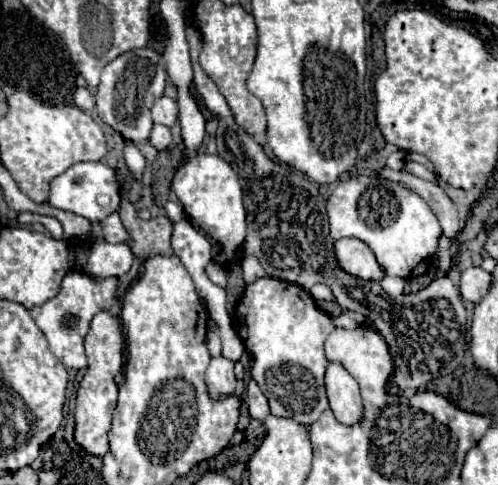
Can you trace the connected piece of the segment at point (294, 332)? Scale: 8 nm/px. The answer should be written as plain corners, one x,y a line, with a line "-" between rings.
260,278
246,286
236,316
238,334
252,354
252,378
270,402
270,412
280,418
292,418
304,426
314,424
328,408
324,372
328,360
324,356
324,340
334,330
328,314
324,314
312,296
290,282
278,278

